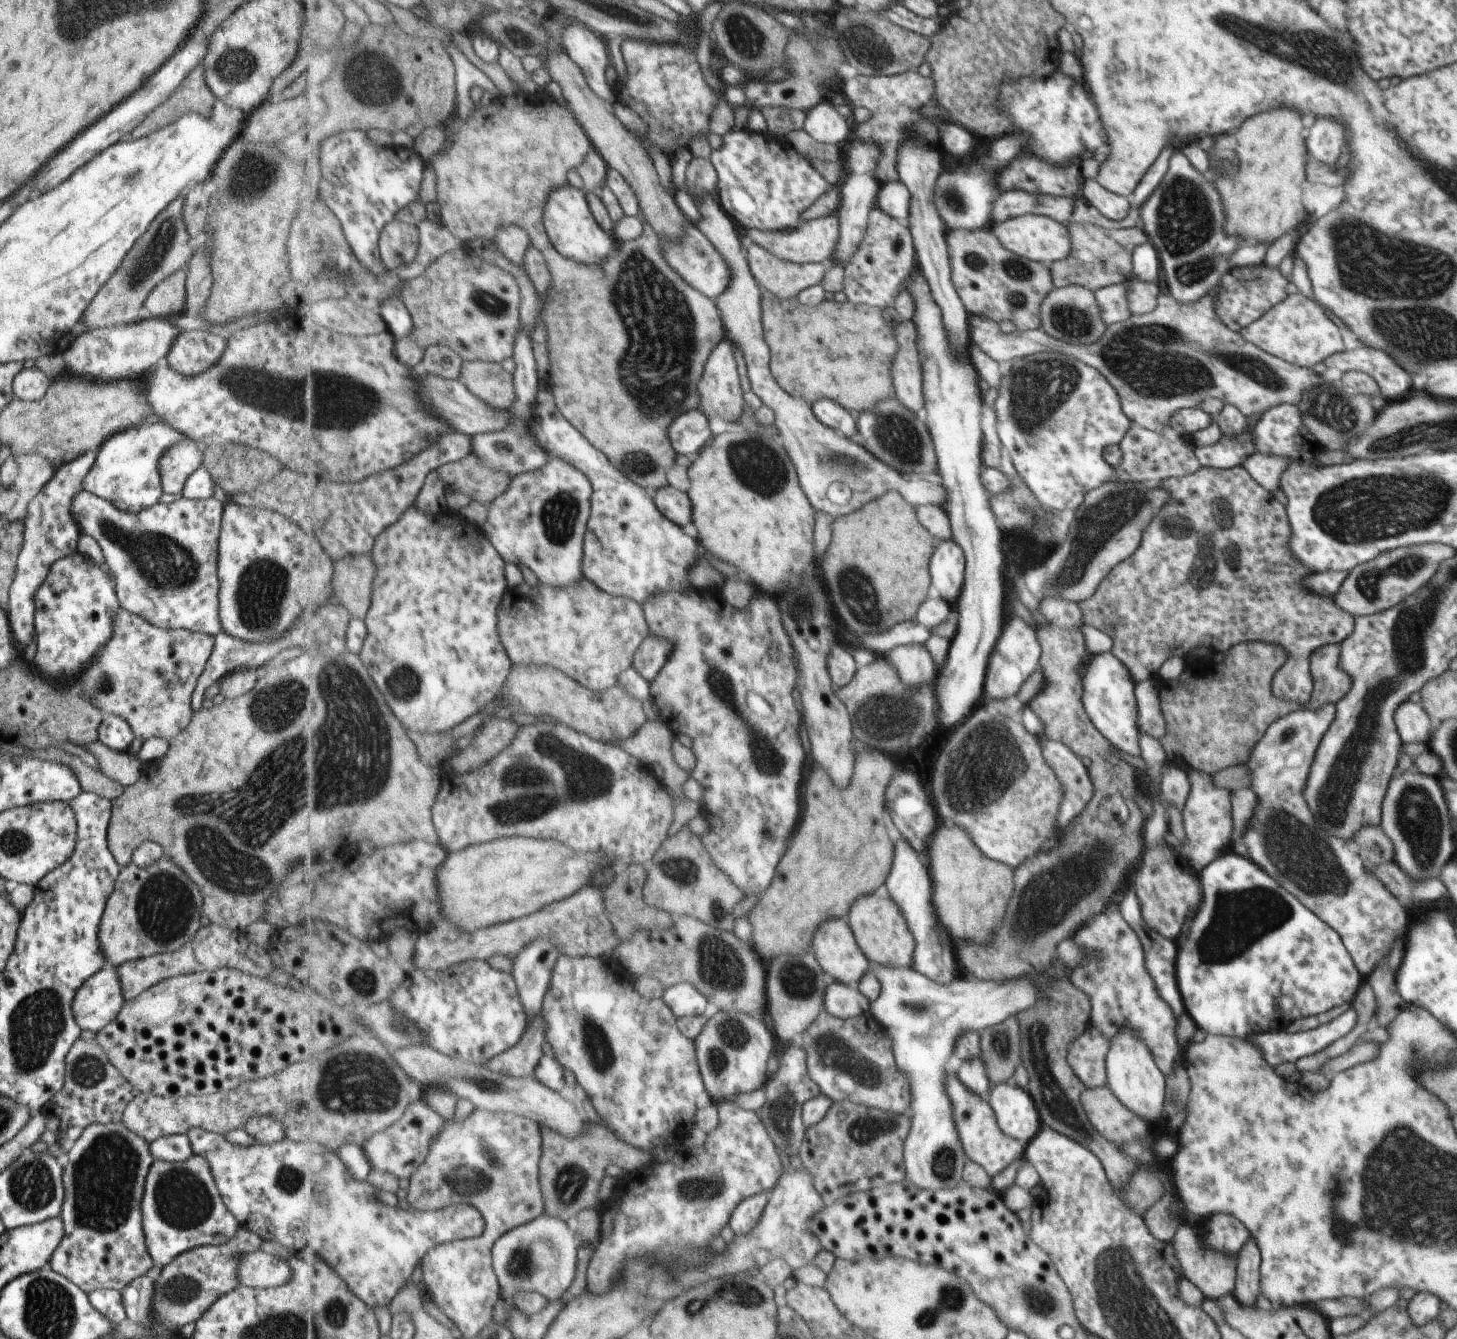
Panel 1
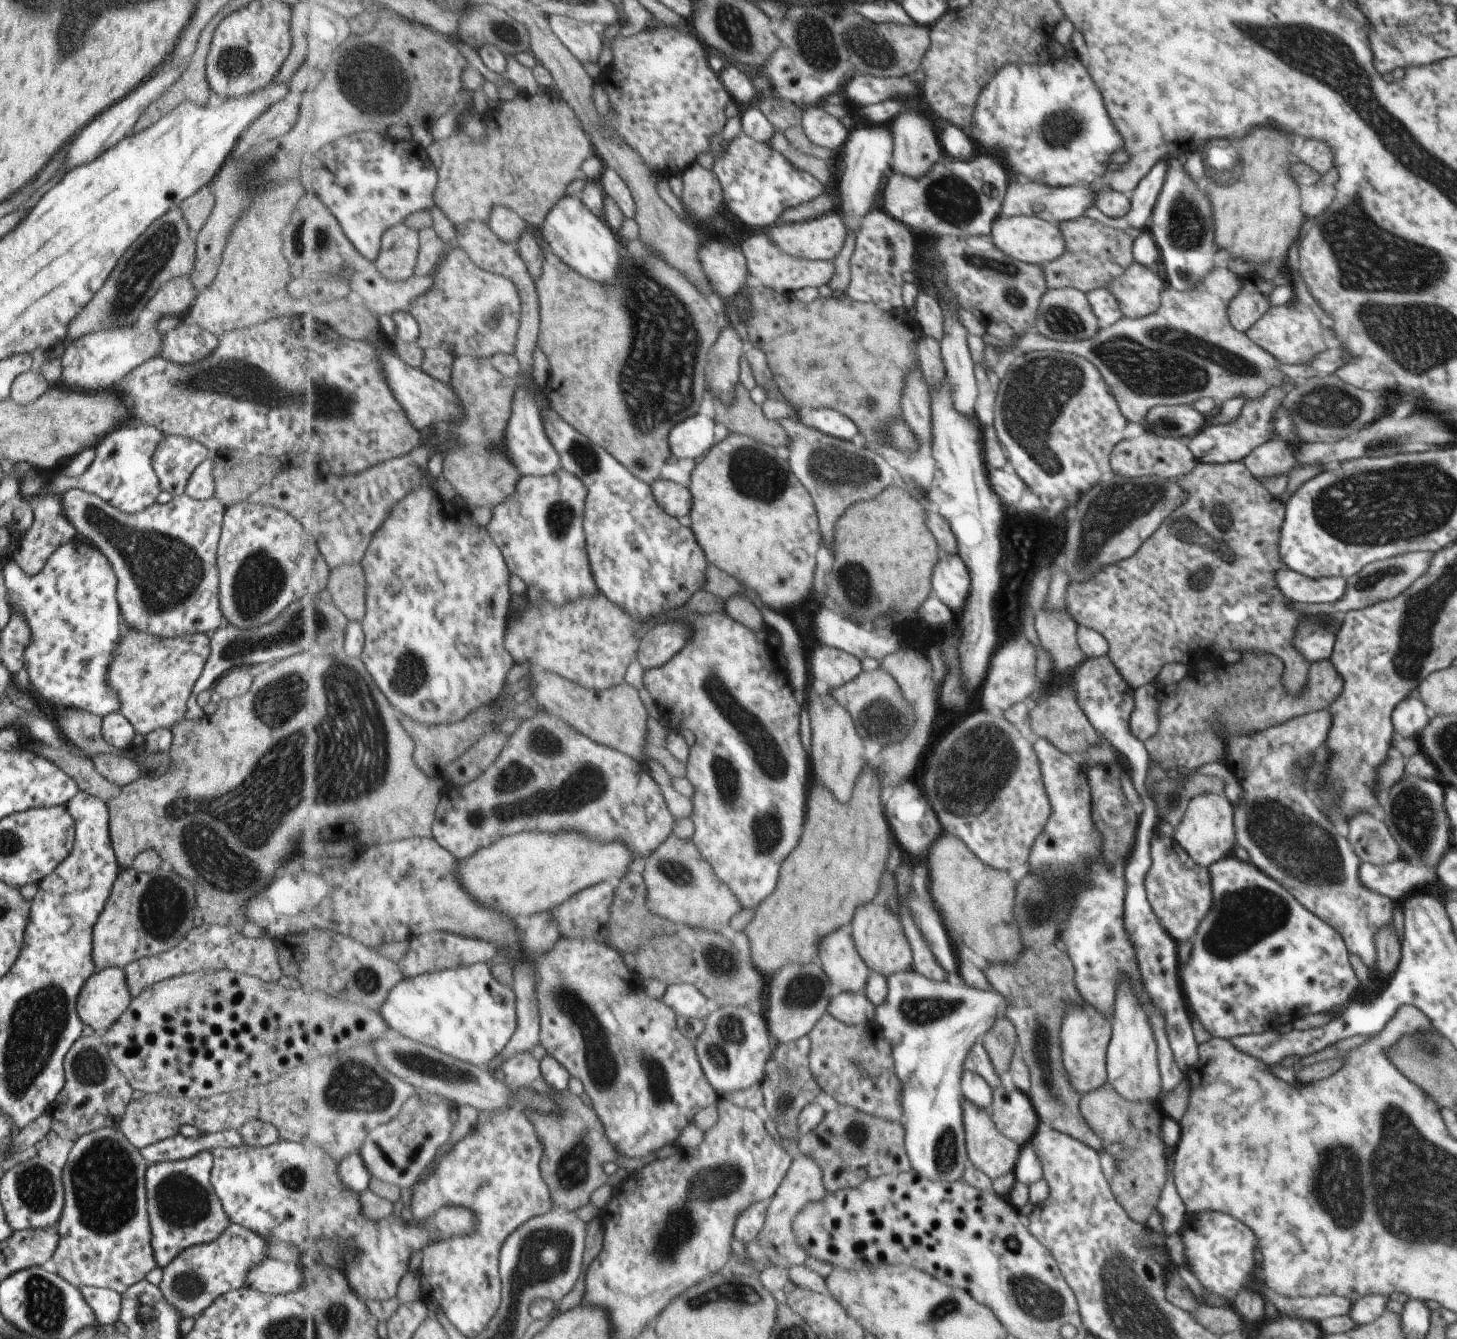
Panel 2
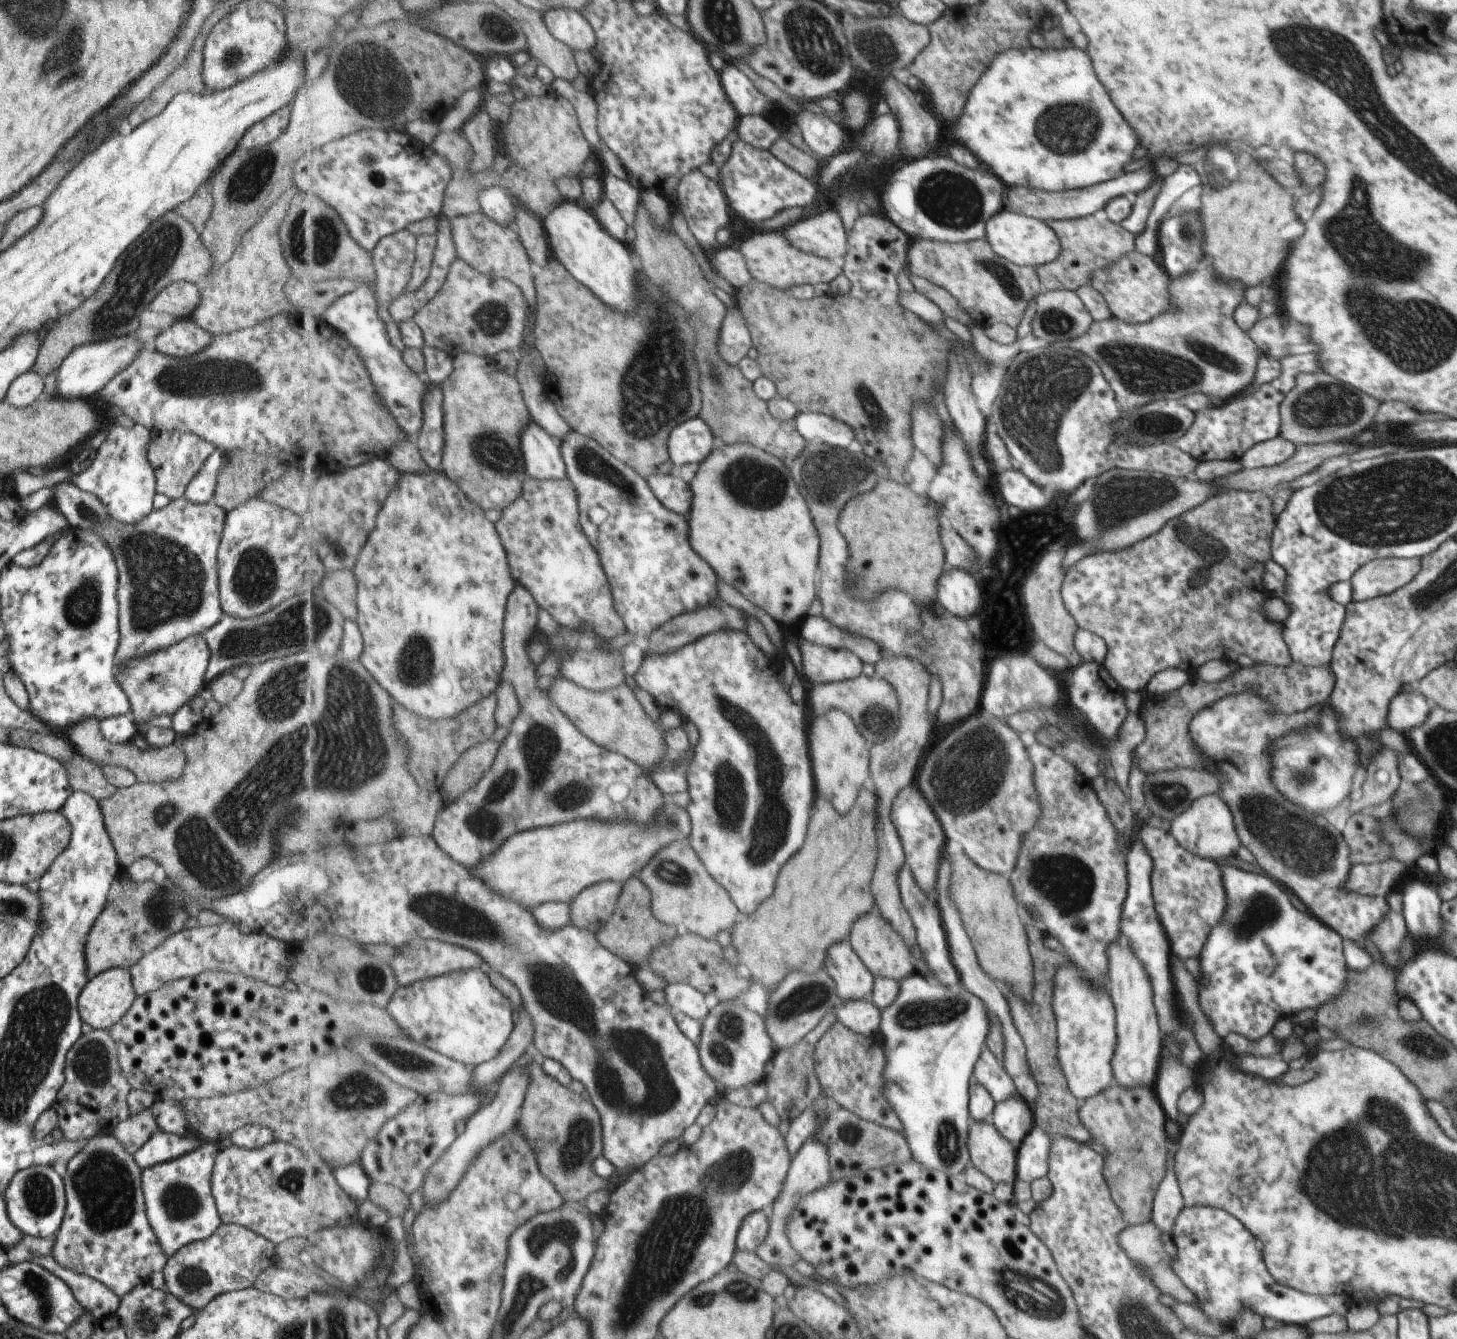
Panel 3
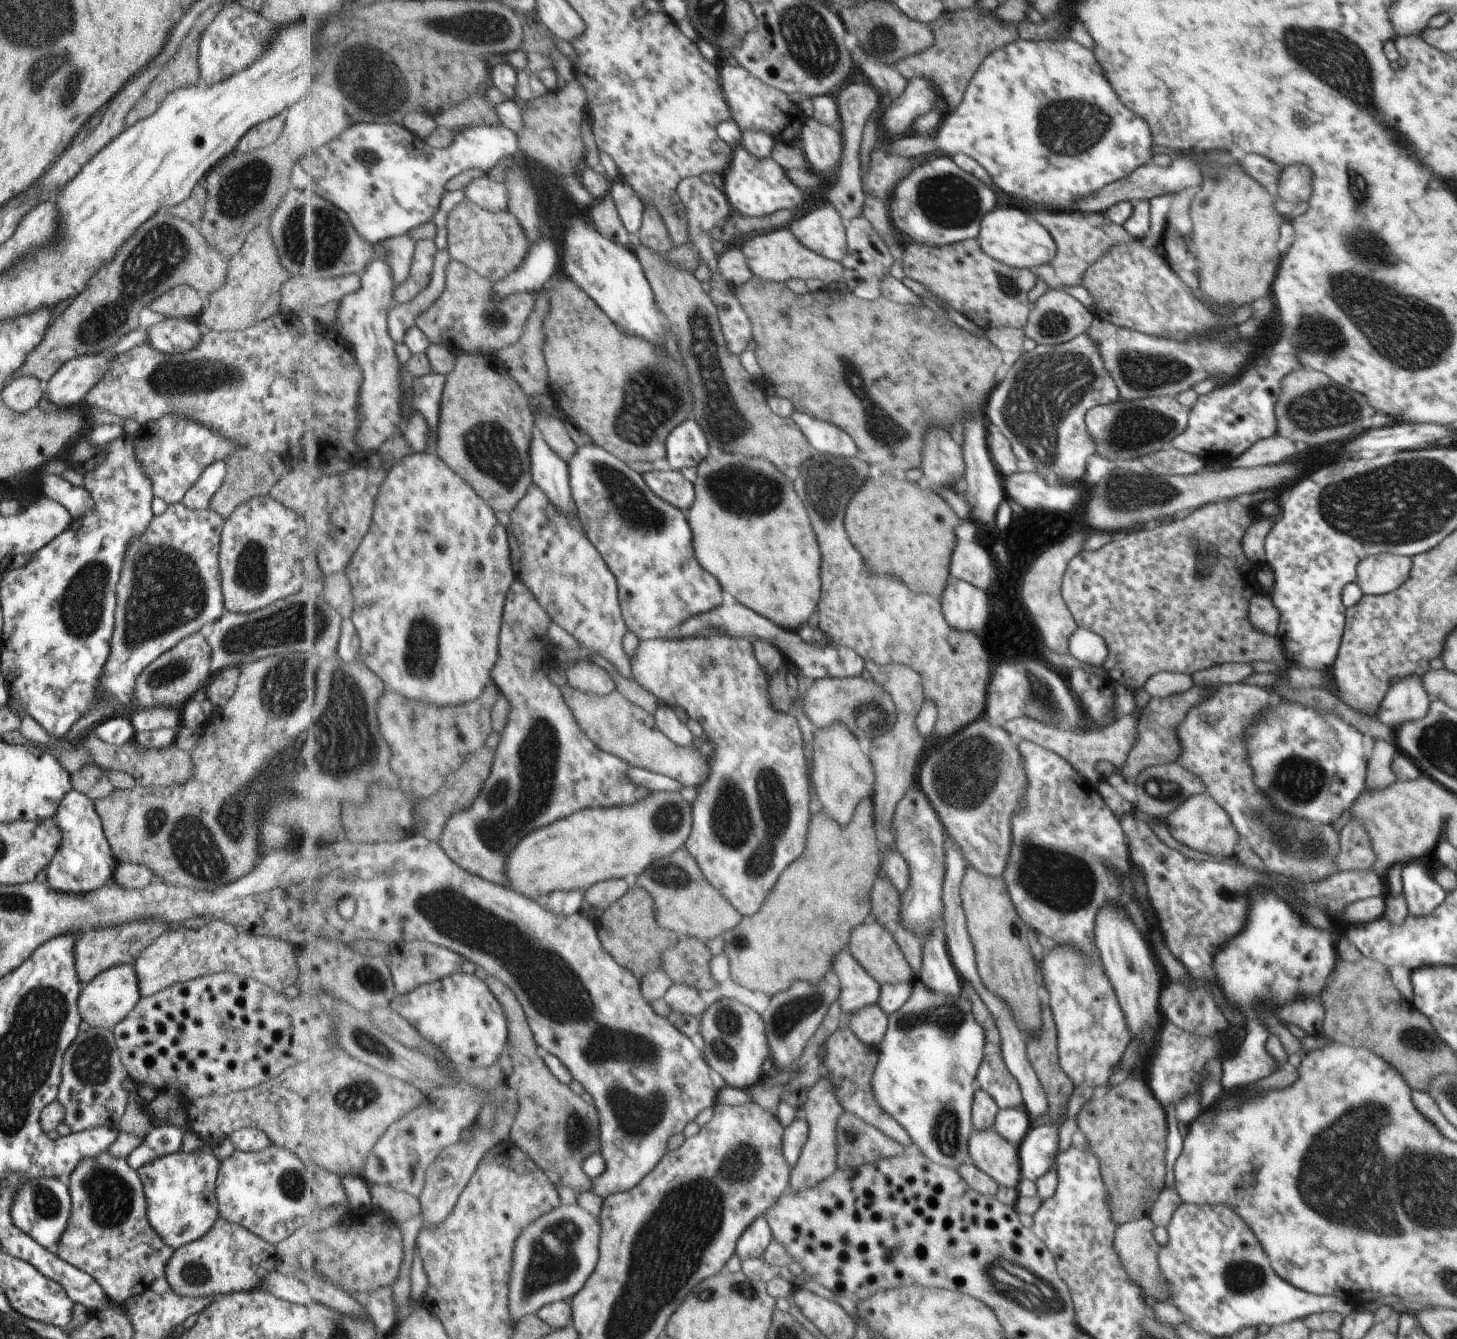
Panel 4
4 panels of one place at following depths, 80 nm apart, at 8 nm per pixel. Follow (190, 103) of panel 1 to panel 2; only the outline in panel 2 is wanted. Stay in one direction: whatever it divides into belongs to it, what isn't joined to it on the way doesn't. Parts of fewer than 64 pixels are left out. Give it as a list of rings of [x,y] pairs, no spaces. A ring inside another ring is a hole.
[[[224,4],[208,21],[207,24],[201,29],[200,35],[195,50],[191,53],[190,59],[185,66],[180,77],[173,83],[173,86],[163,95],[161,95],[154,103],[151,103],[137,119],[137,122],[132,128],[132,133],[137,134],[142,130],[145,130],[148,126],[151,126],[154,122],[157,122],[165,113],[172,111],[179,103],[183,101],[191,101],[196,105],[207,104],[207,98],[209,98],[208,84],[206,83],[205,72],[205,57],[209,48],[209,41],[213,29],[221,22],[224,16],[227,16],[231,10],[229,10],[229,4]]]

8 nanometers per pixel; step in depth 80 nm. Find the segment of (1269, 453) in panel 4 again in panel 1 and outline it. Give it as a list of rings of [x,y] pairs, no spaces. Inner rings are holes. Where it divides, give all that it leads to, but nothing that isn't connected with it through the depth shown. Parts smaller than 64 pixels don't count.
[[[1251,453],[1241,464],[1252,479],[1268,493],[1275,492],[1283,469],[1291,466],[1287,457]]]

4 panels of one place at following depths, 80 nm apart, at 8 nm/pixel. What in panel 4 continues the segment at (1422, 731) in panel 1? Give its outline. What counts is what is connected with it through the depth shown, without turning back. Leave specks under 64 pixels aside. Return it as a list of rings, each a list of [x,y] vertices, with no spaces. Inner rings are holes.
[[[1422,676],[1399,679],[1388,688],[1372,716],[1394,730],[1403,723],[1421,719],[1431,703],[1421,679]]]

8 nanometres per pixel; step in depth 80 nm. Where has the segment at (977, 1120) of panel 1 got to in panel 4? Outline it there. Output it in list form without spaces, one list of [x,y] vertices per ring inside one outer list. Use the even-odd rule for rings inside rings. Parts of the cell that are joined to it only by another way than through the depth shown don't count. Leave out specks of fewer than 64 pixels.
[[[971,1128],[969,1156],[981,1172],[992,1177],[999,1187],[1016,1188],[1019,1182],[1017,1150],[1009,1141],[999,1136],[993,1128]]]

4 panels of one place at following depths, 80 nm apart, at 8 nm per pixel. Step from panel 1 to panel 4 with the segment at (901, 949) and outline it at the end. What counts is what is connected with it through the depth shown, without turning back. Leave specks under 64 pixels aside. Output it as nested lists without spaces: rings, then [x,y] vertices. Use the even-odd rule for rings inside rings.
[[[874,917],[873,919],[874,921],[871,923],[861,923],[853,930],[849,948],[853,956],[881,986],[885,983],[899,984],[912,982],[916,978],[915,972],[905,953],[901,950],[900,944],[896,941],[896,937],[882,923],[875,920]]]

